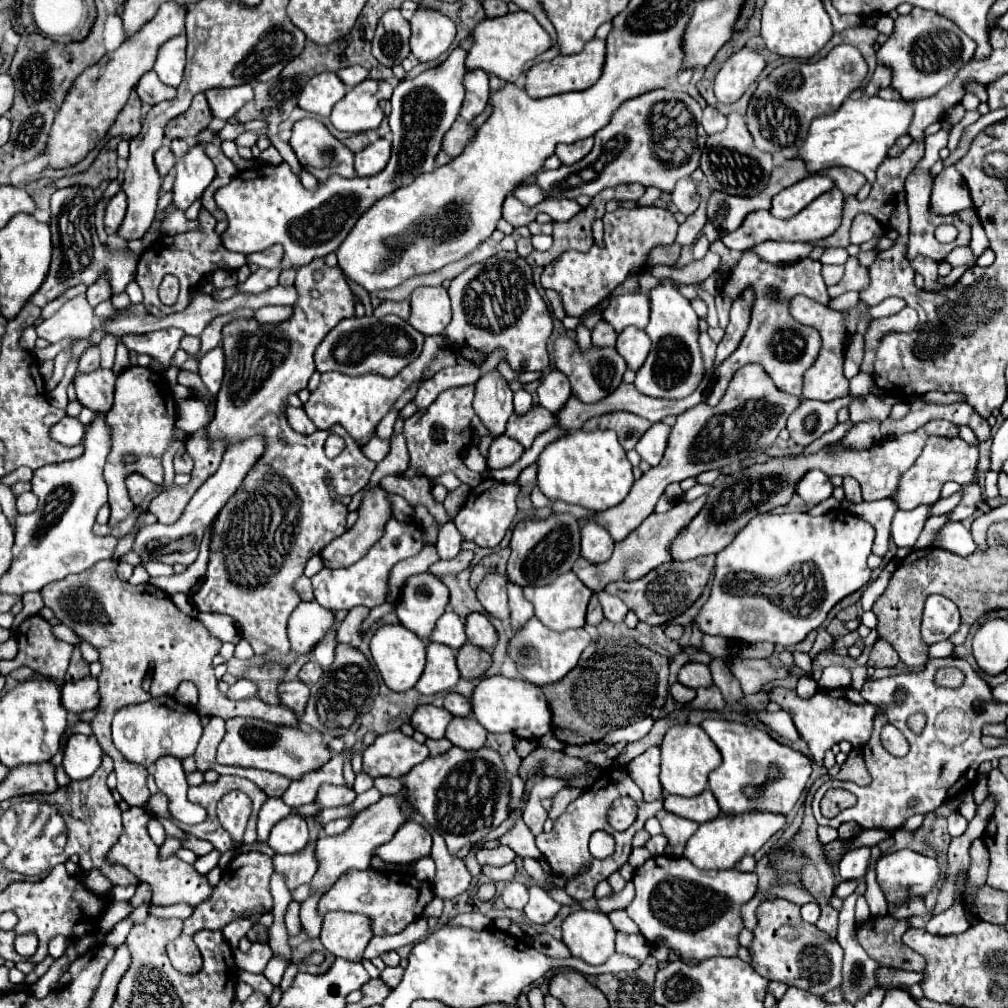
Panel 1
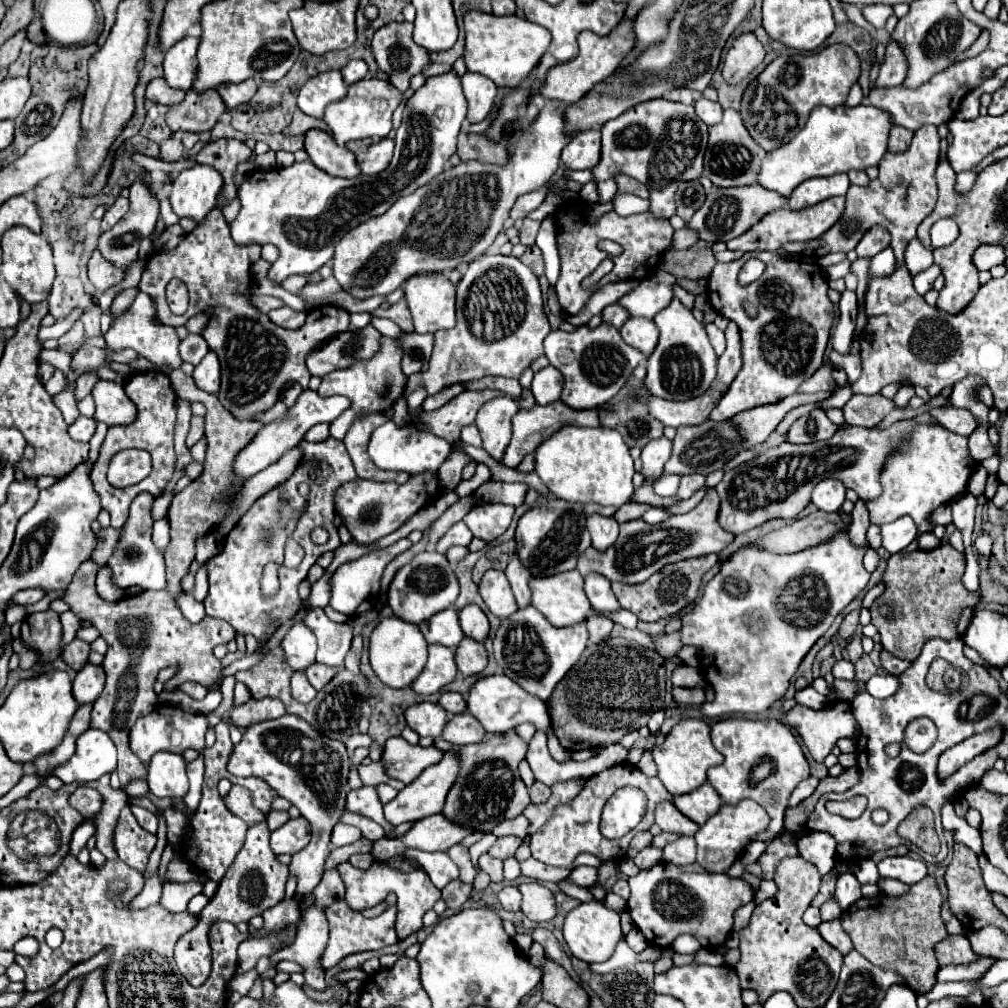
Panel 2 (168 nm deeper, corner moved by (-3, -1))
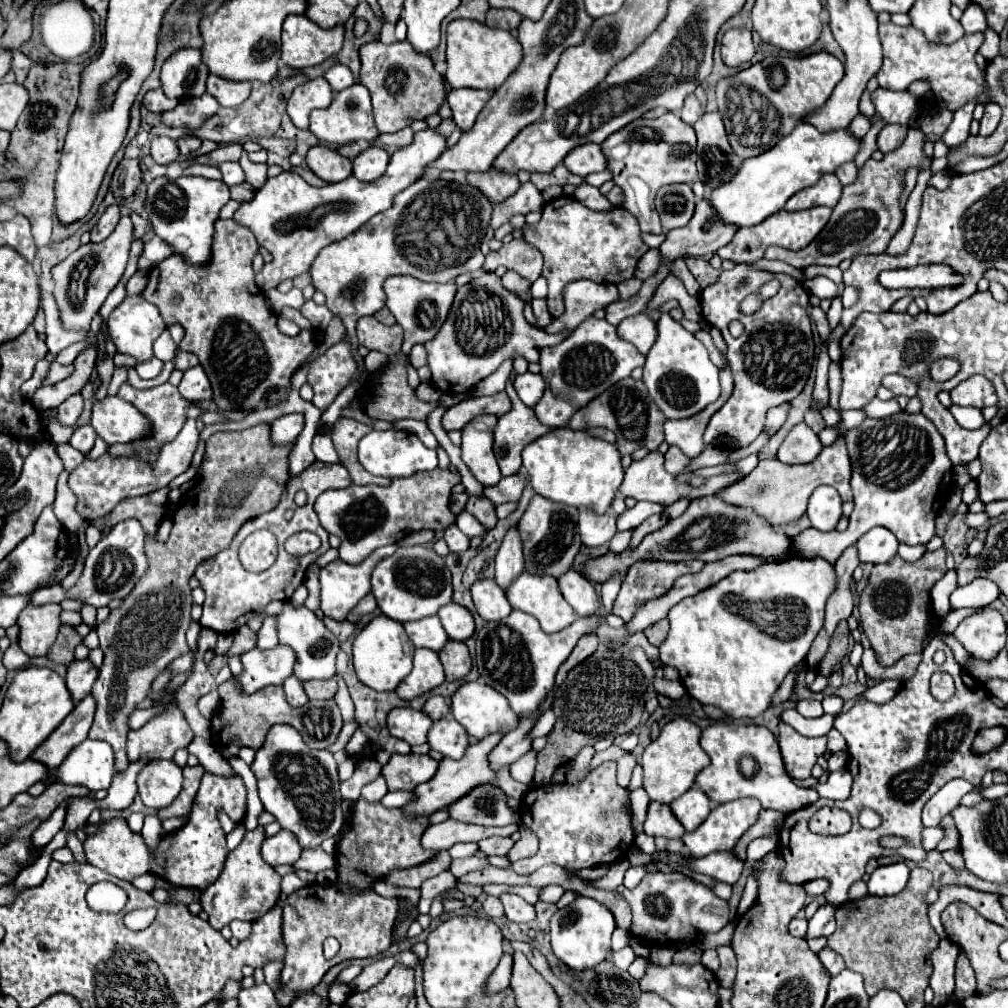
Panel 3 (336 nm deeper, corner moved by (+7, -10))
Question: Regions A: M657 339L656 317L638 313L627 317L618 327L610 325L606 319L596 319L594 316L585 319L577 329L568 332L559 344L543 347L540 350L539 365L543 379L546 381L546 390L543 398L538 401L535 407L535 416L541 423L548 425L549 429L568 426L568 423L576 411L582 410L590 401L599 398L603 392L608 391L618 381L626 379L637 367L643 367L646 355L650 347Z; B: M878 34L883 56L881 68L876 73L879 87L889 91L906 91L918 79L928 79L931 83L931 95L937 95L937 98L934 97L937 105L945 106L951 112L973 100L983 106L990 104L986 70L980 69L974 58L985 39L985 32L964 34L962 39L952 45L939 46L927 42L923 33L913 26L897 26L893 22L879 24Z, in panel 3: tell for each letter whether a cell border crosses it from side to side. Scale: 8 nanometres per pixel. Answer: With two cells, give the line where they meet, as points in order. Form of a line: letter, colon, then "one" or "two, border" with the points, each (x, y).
A: two, border (616, 327), (616, 333), (624, 340), (630, 342), (645, 356)
B: one

